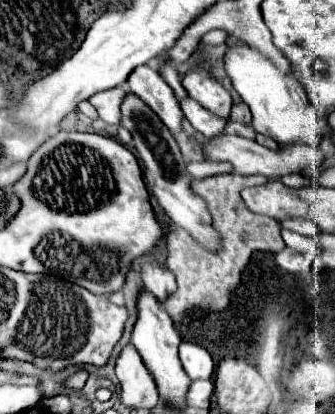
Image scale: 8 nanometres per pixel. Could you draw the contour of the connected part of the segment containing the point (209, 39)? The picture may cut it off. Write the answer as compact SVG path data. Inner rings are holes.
M216 29L208 32L202 38L205 45L216 46L225 43L227 33L224 30Z

